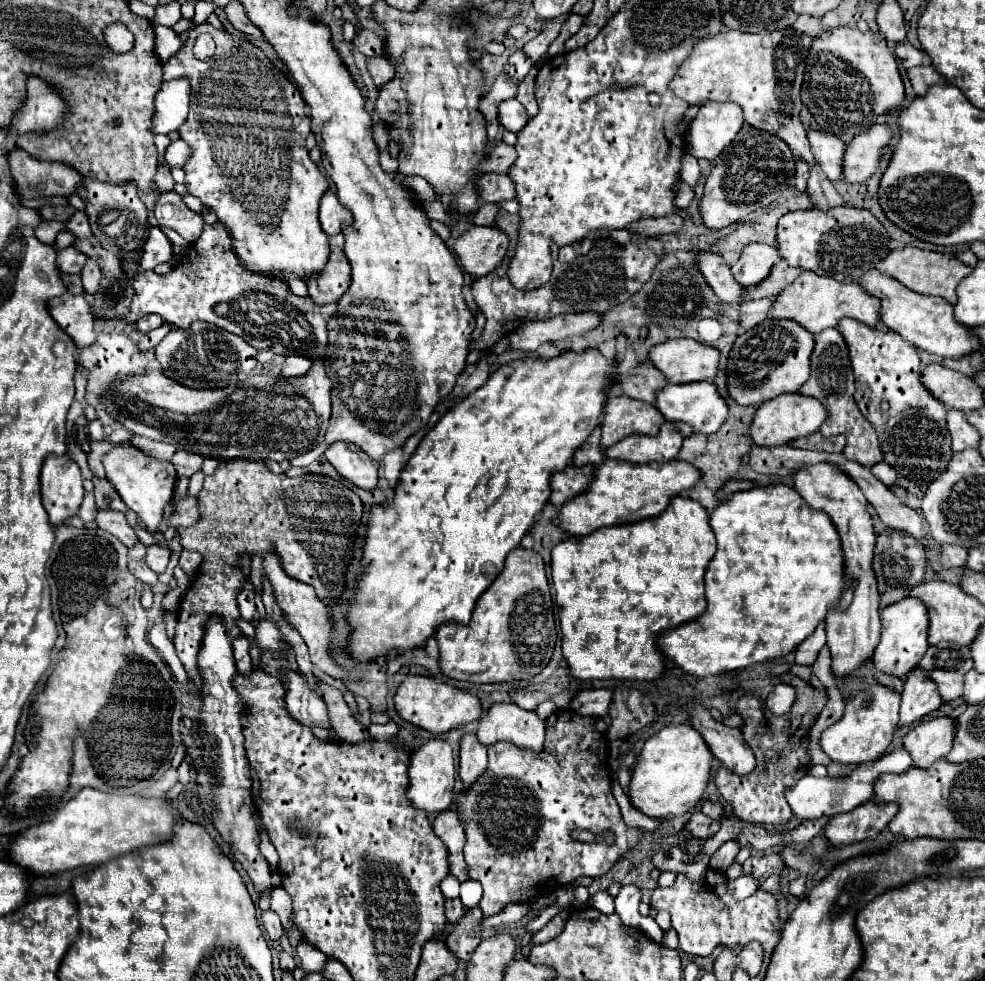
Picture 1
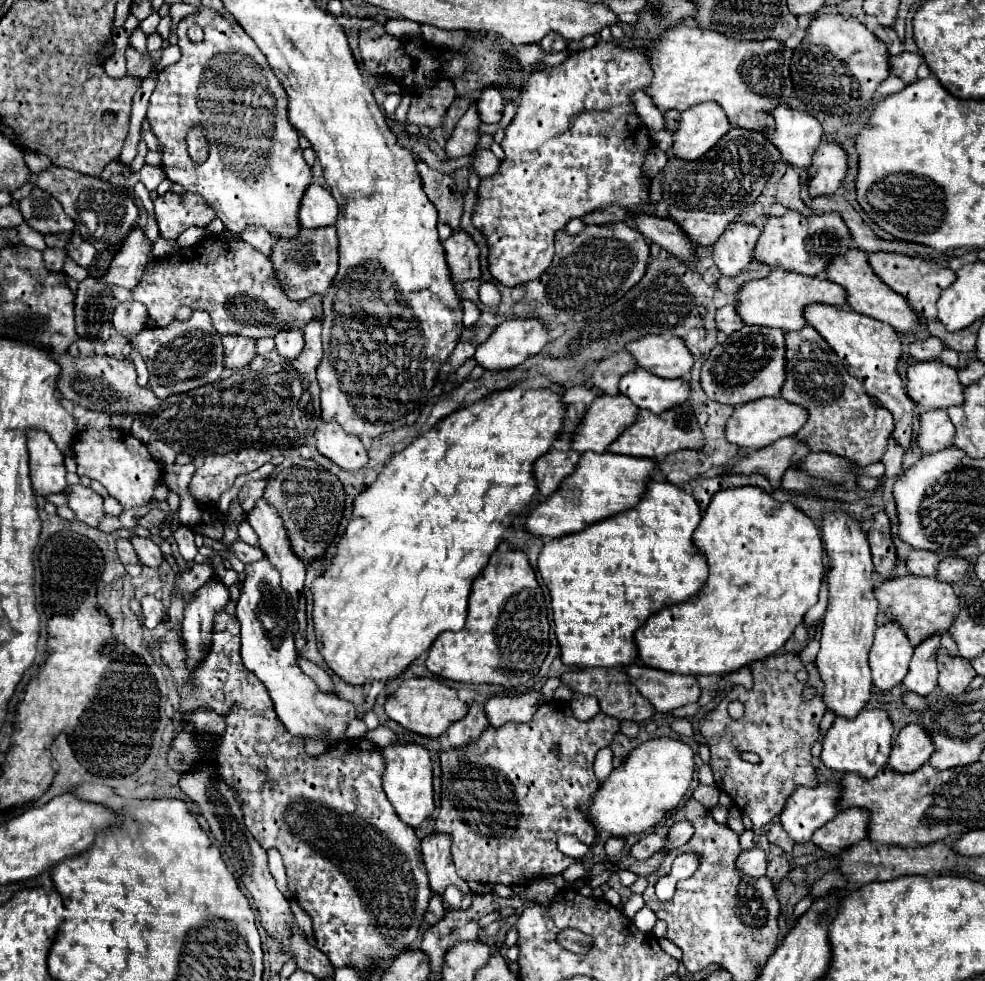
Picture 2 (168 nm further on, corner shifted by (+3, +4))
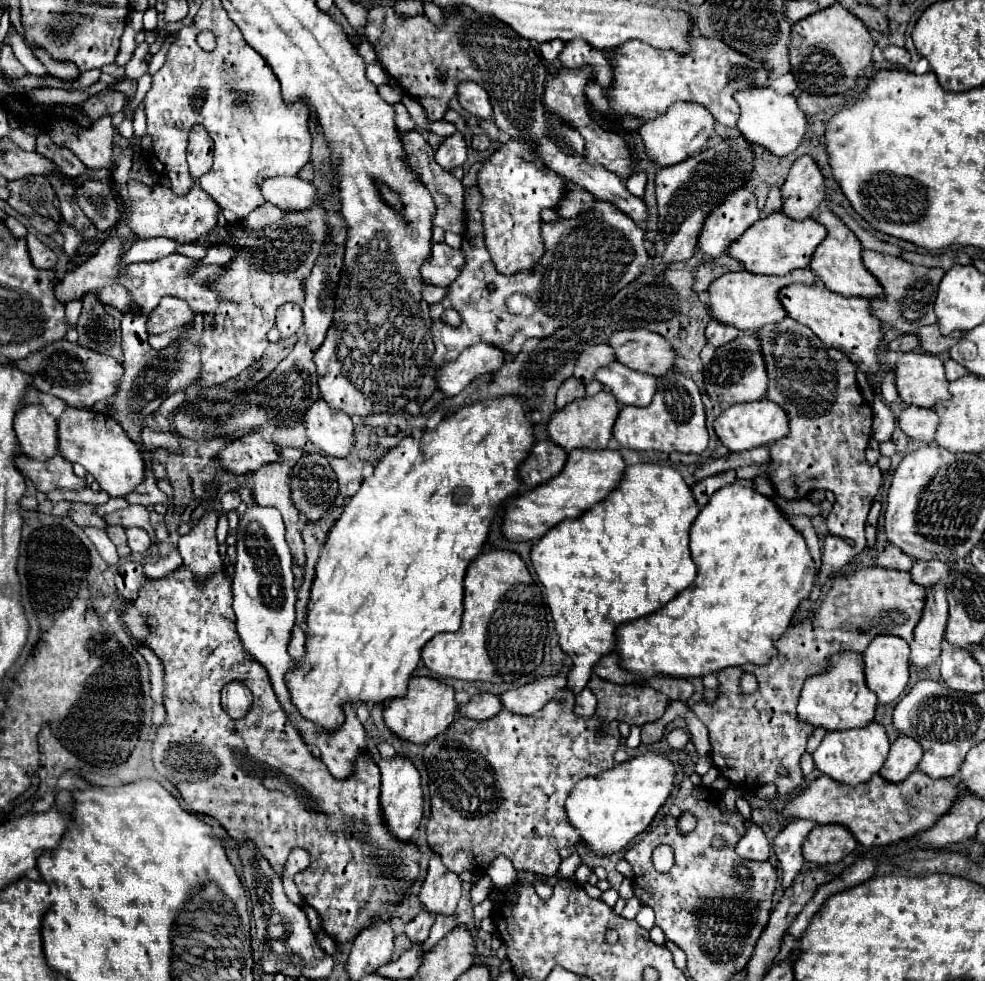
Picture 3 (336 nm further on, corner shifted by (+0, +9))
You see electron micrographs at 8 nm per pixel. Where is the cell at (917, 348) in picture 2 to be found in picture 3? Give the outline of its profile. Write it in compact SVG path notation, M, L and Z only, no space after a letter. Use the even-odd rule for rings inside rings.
M901 334L887 344L889 350L897 350L897 352L911 352L917 346L919 346L919 338L913 336L913 334Z

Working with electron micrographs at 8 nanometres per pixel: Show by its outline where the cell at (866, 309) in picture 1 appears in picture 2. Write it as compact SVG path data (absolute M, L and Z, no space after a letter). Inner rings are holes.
M774 269L766 279L748 281L738 291L736 297L738 297L738 313L746 325L766 325L784 331L798 331L800 327L806 327L808 321L804 321L804 307L812 303L824 303L824 305L848 303L846 291L832 281L810 275L794 275L792 271L780 271L780 269Z

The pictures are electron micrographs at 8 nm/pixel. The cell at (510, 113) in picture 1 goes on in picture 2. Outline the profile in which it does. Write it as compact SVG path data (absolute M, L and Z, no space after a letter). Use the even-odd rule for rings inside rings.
M486 87L478 99L480 119L484 123L500 123L504 105L506 105L506 101L504 101L502 93L496 87Z

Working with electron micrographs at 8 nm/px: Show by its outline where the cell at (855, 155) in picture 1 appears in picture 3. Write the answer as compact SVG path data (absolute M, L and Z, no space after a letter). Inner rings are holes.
M801 156L791 166L787 180L781 186L783 214L793 220L805 220L813 216L825 196L825 180L819 166L809 156Z

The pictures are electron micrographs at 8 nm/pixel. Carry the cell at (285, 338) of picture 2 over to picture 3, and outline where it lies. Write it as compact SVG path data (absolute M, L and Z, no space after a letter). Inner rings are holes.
M283 304L277 308L277 330L281 336L293 336L299 332L299 326L303 324L301 308L297 304Z

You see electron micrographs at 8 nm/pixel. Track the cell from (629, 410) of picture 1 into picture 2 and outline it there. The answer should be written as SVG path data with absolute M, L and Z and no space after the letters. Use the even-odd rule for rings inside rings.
M602 395L592 401L582 425L574 433L572 449L578 453L604 453L616 437L636 421L640 409L626 395Z

